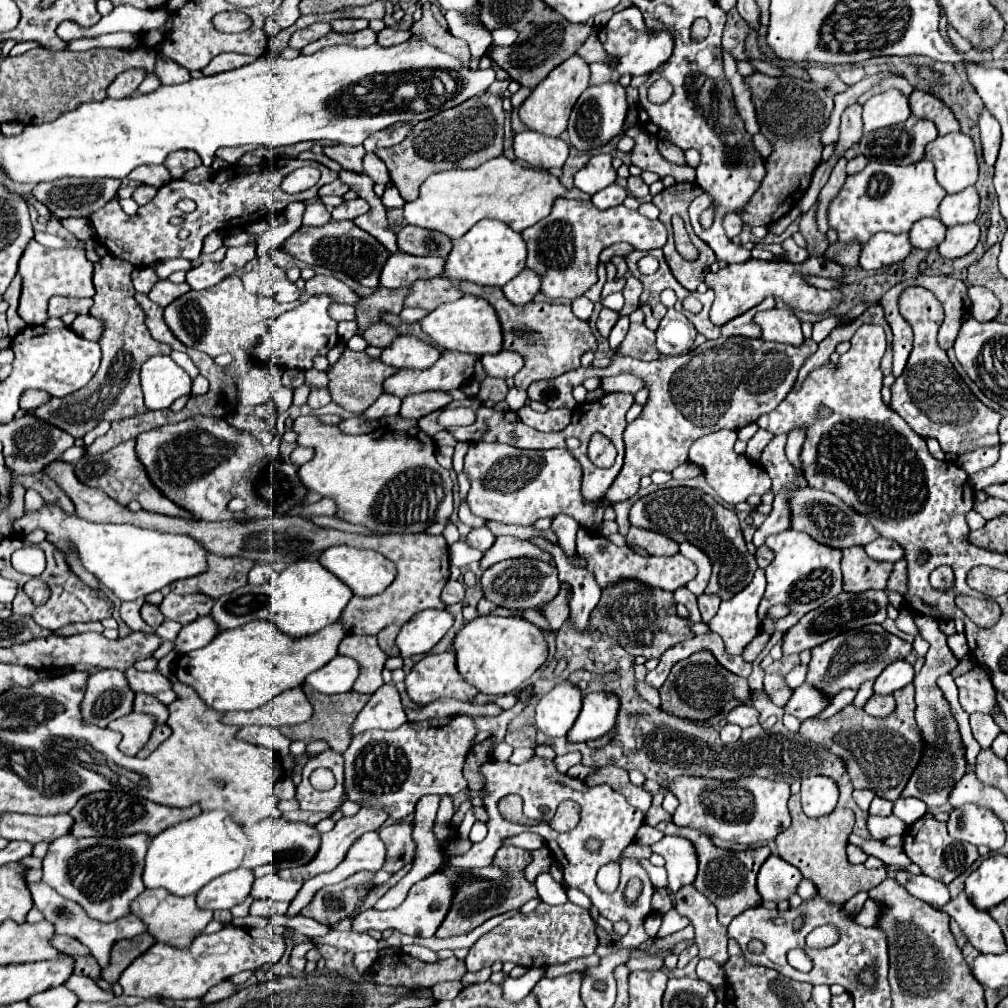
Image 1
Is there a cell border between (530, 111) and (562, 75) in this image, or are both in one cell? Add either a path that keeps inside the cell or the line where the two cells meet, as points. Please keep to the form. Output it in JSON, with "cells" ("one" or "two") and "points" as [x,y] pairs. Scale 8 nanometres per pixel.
{"cells":"one","points":[[544,92]]}

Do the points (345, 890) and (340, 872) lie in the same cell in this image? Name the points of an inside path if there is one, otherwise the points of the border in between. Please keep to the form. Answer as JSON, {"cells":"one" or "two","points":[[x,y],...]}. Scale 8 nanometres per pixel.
{"cells":"two","points":[[301,913],[302,909],[312,902],[313,896],[322,887],[339,883],[360,871],[374,873]]}

